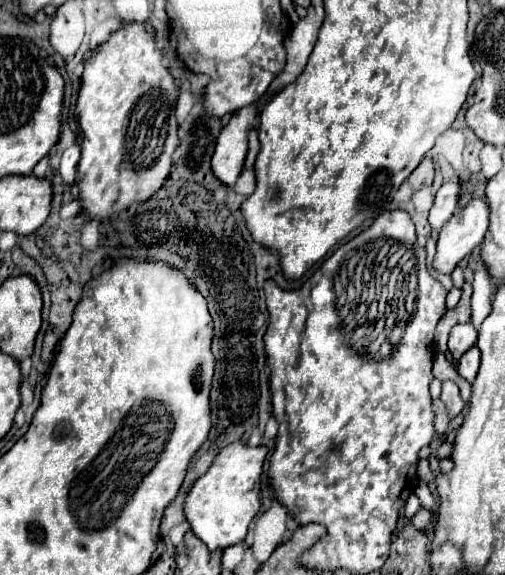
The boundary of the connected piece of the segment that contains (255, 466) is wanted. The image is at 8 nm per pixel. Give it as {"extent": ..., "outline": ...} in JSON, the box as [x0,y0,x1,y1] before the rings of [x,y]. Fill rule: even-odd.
{"extent":[185,442,267,550],"outline":[[[233,442],[225,446],[217,456],[205,476],[201,476],[185,498],[185,516],[191,530],[207,544],[209,550],[227,548],[243,542],[249,524],[261,508],[261,472],[263,460],[267,456],[265,446],[251,448],[243,442]]]}

